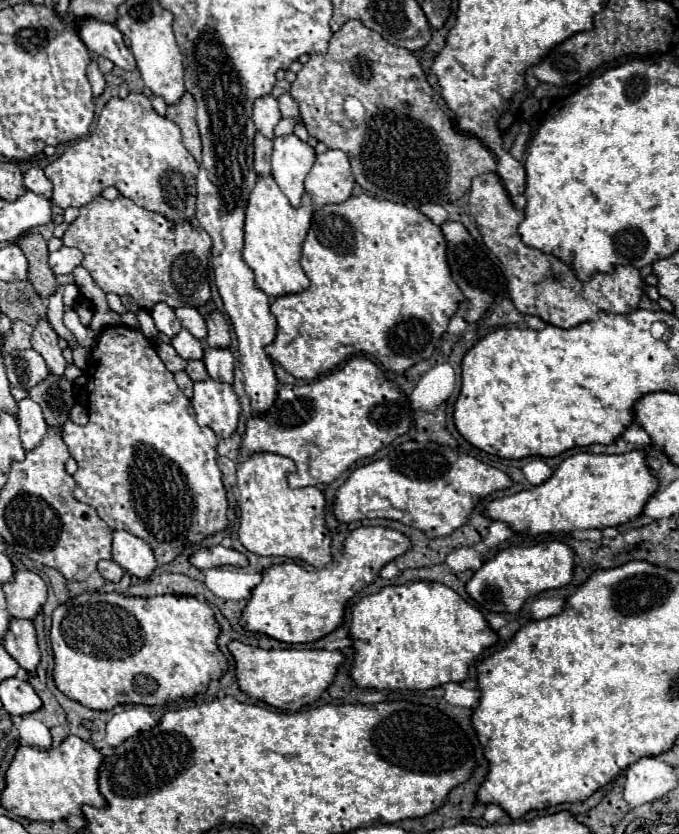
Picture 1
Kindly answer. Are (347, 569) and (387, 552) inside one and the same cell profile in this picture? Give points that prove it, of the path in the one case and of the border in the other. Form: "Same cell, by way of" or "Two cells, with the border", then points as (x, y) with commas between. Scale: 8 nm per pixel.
Same cell, by way of (352, 565)

